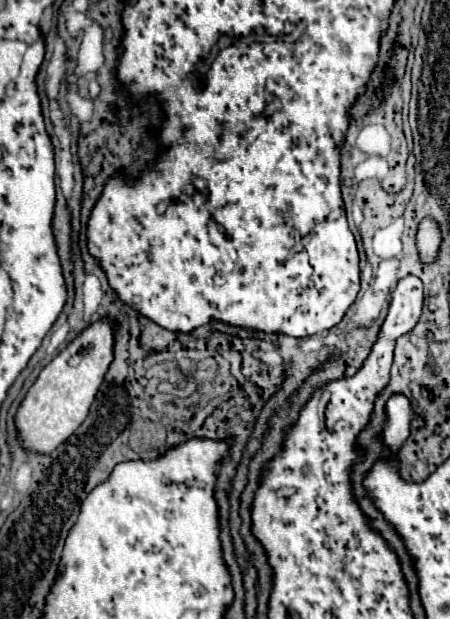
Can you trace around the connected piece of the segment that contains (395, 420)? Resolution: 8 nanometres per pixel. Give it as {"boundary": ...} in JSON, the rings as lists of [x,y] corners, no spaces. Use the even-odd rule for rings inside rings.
{"boundary":[[[395,394],[387,402],[387,424],[383,428],[383,442],[389,450],[399,450],[409,434],[411,424],[411,402],[403,394]]]}

